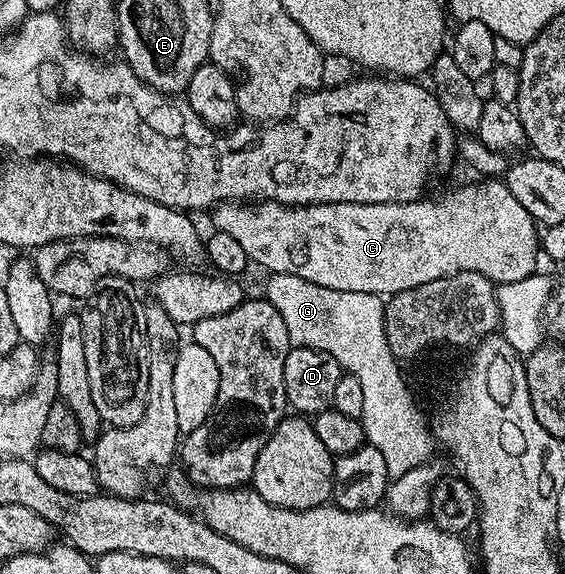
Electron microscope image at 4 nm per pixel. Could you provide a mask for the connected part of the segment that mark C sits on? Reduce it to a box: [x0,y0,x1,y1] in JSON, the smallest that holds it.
[209,179,541,295]

